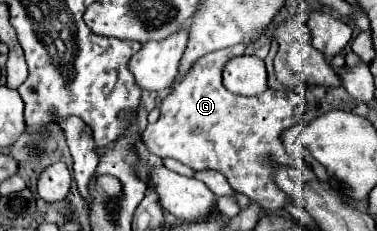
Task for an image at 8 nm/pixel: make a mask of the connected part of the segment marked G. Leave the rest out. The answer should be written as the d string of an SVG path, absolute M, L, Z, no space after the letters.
M226 47L204 55L188 75L176 83L160 105L160 119L144 129L144 145L158 157L172 157L196 171L220 171L234 191L250 197L266 211L278 211L288 205L288 197L272 183L268 159L290 163L282 145L282 131L300 122L306 100L294 91L266 89L262 95L246 97L230 93L222 87L220 67L234 55L242 55L246 47Z

